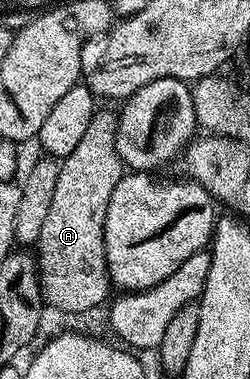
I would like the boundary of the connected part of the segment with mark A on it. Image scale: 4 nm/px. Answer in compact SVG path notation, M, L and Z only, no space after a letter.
M97 107L95 114L90 118L90 126L86 126L86 134L82 134L82 142L74 146L70 155L63 157L58 182L54 186L54 199L50 202L50 211L46 213L42 234L34 245L43 303L47 307L49 304L50 307L57 308L60 312L88 312L91 308L98 307L100 303L103 305L109 299L110 281L104 245L106 206L110 202L110 194L114 194L114 186L118 186L126 169L116 149L117 113L111 112L108 108L111 107Z

